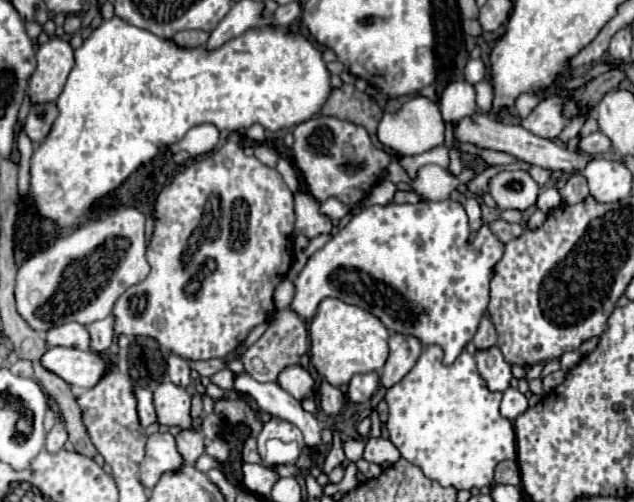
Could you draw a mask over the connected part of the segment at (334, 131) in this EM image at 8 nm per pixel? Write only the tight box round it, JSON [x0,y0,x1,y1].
[291,116,391,204]

